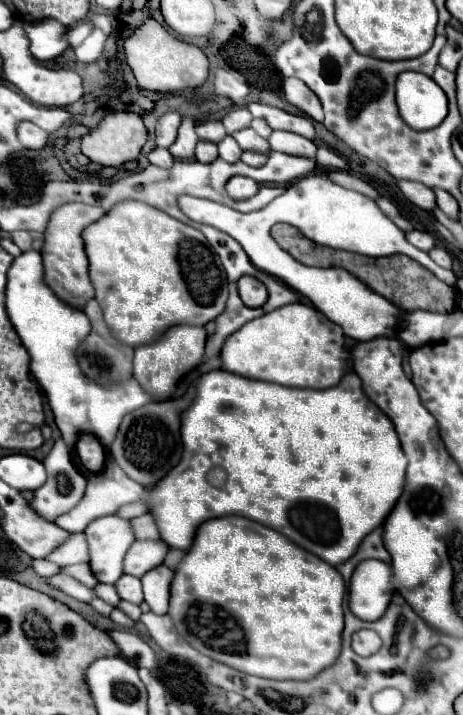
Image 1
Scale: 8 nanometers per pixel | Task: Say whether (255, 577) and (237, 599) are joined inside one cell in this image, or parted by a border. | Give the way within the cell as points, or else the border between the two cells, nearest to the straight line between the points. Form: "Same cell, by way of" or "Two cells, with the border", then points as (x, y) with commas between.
Same cell, by way of (243, 595)

